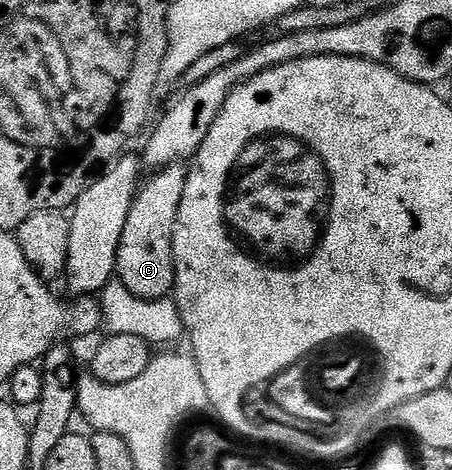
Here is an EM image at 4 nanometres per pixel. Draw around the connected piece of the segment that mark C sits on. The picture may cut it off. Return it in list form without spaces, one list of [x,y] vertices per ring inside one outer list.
[[[165,167],[151,177],[153,179],[148,184],[145,182],[136,192],[118,245],[115,274],[135,298],[167,299],[176,286],[176,266],[172,252],[174,229],[178,221],[178,209],[182,205],[182,193],[186,193],[188,167]]]

